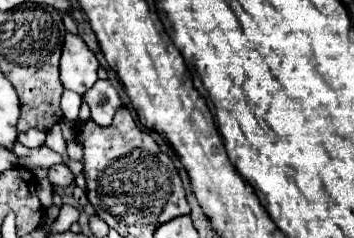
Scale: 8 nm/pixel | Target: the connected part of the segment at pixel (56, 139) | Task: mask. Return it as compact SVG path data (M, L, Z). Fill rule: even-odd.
M59 124L53 126L53 128L47 132L45 144L62 156L66 154L67 142L63 139Z

